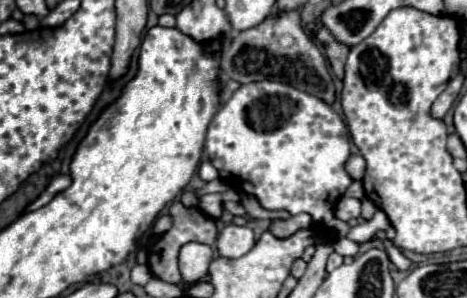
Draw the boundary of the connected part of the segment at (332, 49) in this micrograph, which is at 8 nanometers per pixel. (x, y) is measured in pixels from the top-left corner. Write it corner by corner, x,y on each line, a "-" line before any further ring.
324,26
318,30
316,40
324,48
324,54
326,54
328,62
330,62
330,66
332,66
332,72
342,80
342,76
344,76
344,62
346,62
346,56
348,56
348,48
342,46
342,44
338,44

